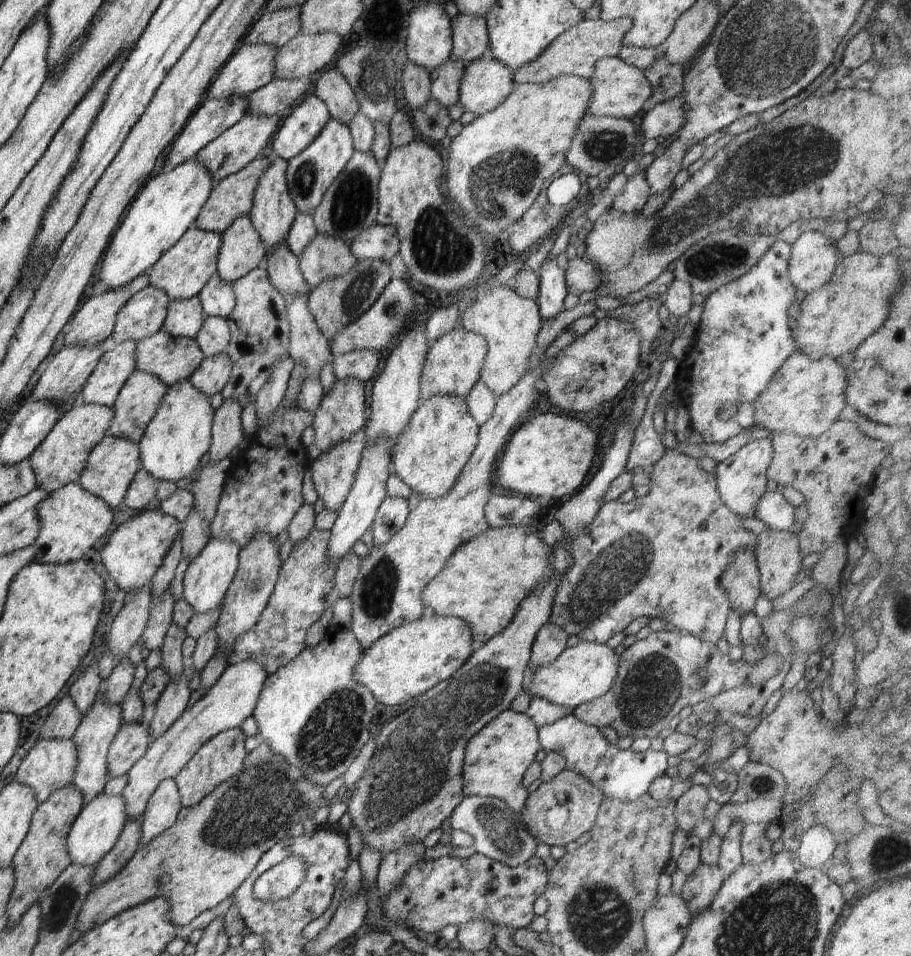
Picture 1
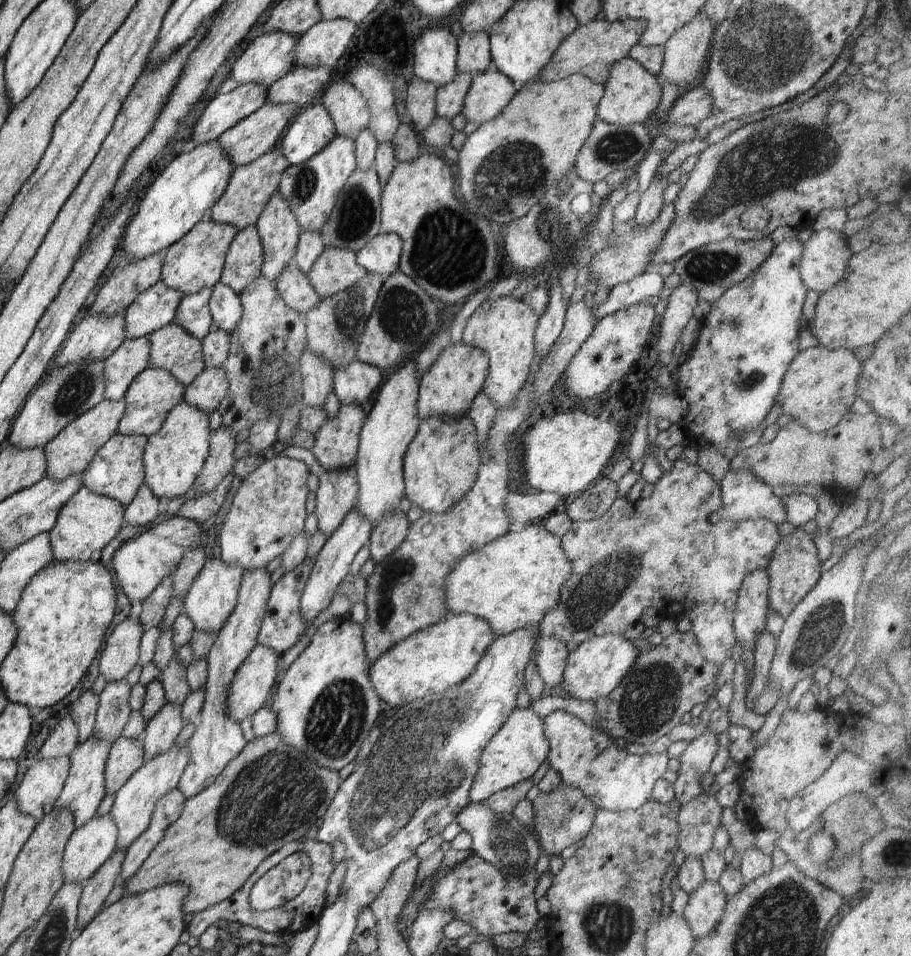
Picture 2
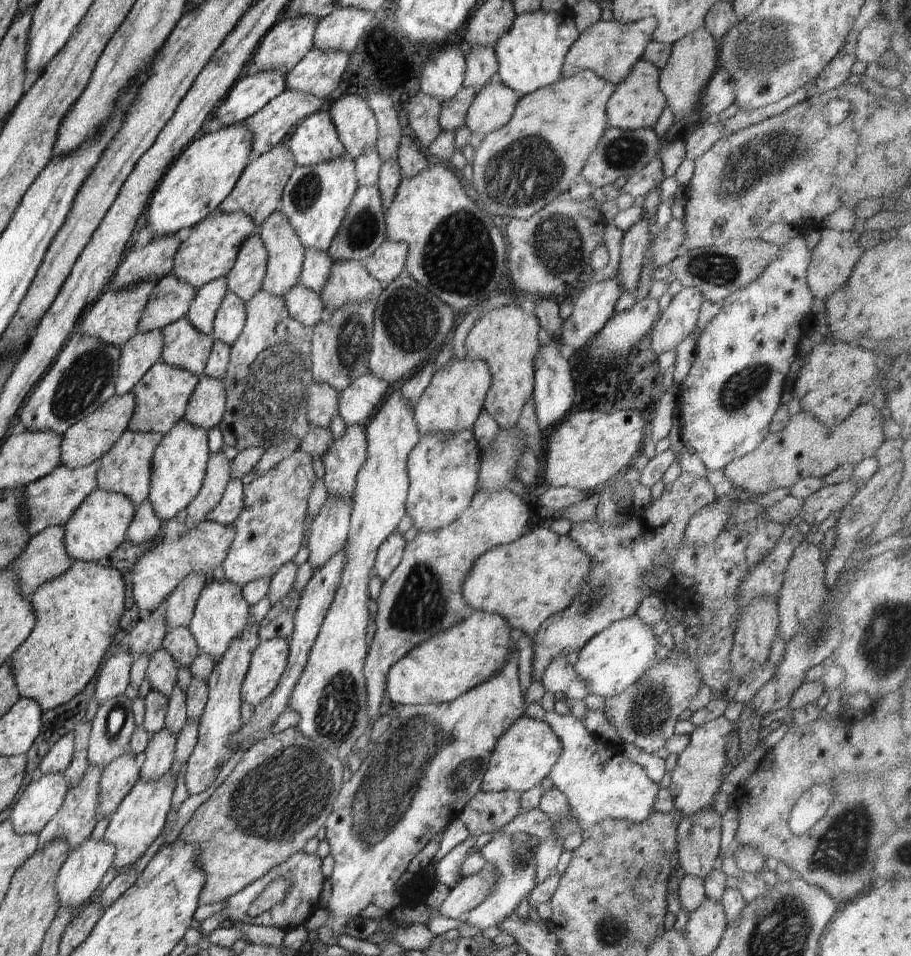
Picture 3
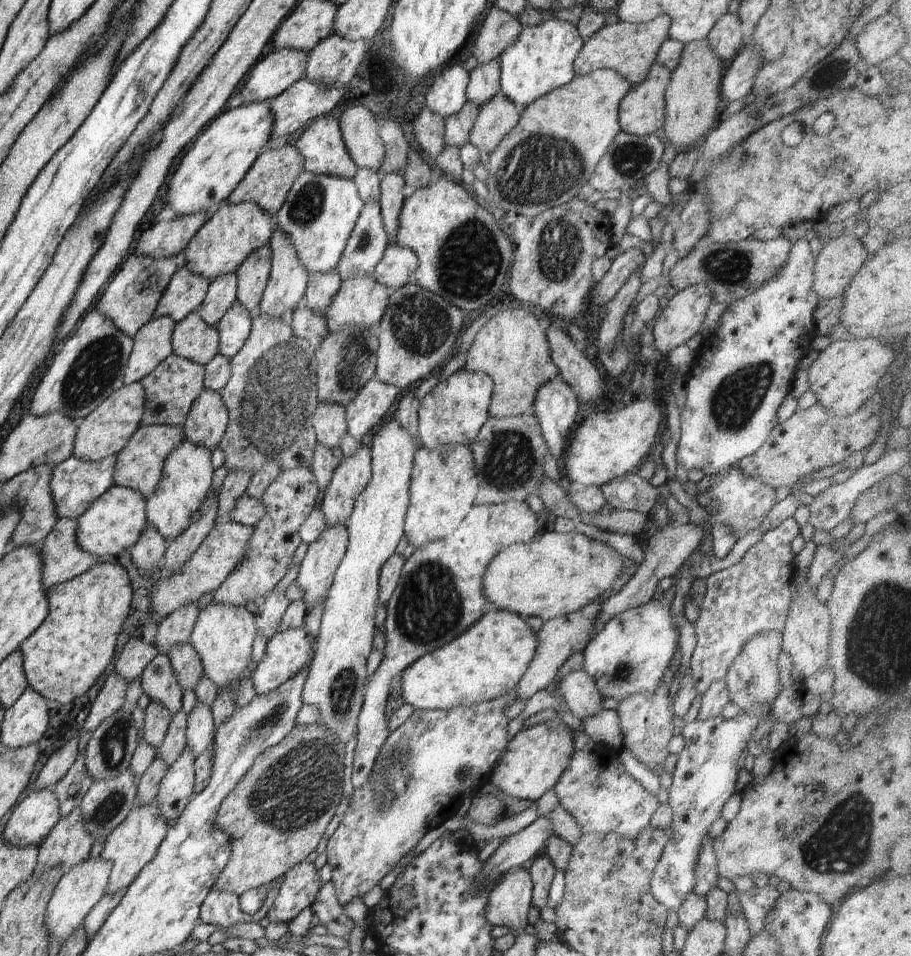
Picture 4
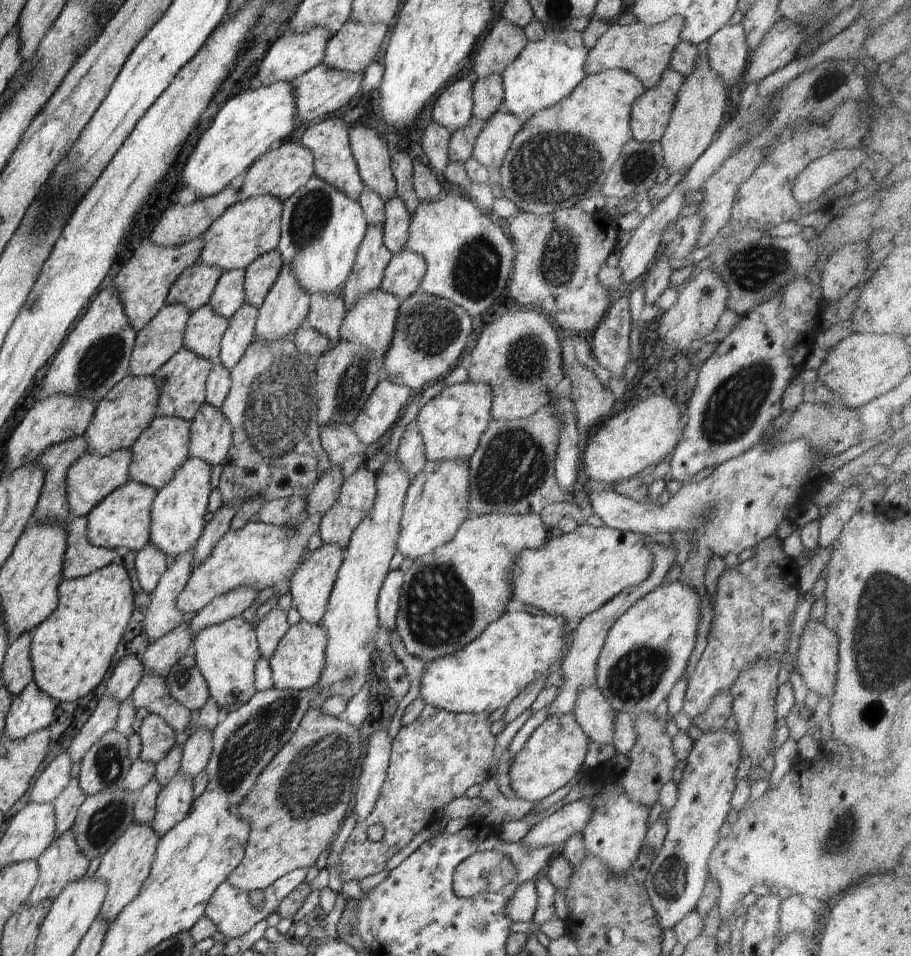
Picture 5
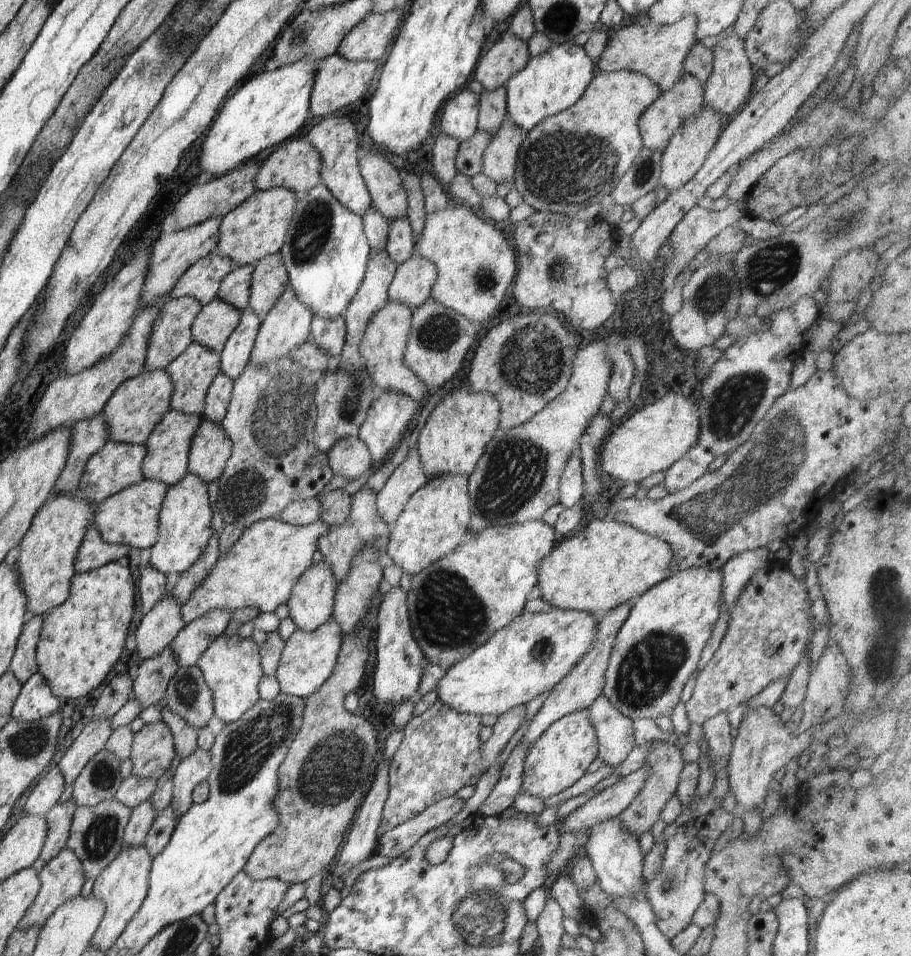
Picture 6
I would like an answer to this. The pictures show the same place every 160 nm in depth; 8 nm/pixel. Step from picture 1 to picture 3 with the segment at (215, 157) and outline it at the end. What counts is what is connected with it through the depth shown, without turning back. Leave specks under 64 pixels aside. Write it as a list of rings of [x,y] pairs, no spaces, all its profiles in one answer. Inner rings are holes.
[[[286,90],[283,94],[272,99],[262,110],[244,122],[246,128],[250,132],[254,132],[252,134],[252,157],[261,156],[283,143],[292,126],[298,125],[304,118],[308,118],[313,113],[324,110],[328,104],[329,102],[326,99],[316,98],[312,94],[298,90]]]

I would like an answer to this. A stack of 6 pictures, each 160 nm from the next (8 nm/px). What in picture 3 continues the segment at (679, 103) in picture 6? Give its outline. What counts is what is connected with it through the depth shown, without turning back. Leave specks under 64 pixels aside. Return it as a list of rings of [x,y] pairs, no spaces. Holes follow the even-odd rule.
[[[642,59],[632,66],[623,82],[616,85],[616,92],[608,100],[606,118],[608,127],[622,130],[644,130],[652,128],[658,121],[666,102],[659,88],[660,70],[652,62]]]

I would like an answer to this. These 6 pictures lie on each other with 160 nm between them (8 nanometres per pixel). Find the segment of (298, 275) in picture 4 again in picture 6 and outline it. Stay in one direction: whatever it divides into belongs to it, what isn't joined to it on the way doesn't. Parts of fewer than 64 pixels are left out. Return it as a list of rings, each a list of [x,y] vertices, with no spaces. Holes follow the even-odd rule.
[[[289,286],[284,290],[284,294],[276,300],[274,308],[268,314],[262,317],[261,326],[250,356],[250,364],[254,366],[262,366],[268,364],[272,360],[291,356],[291,352],[302,346],[311,336],[311,322],[314,316],[308,306],[304,306],[293,289]]]

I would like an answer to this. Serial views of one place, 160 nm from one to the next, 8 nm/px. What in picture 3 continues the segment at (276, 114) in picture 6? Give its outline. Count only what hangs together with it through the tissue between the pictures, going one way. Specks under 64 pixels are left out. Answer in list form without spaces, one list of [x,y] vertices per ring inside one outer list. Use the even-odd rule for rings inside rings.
[[[244,122],[230,124],[194,140],[178,155],[150,198],[146,218],[154,238],[195,226],[218,209],[253,158],[252,134],[254,132],[250,132]]]

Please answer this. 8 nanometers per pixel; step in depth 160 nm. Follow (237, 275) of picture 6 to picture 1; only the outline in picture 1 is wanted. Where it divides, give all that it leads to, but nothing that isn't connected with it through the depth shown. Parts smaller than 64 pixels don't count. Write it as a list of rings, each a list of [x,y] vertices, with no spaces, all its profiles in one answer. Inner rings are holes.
[[[198,297],[179,301],[170,299],[161,330],[171,334],[174,338],[194,339],[205,317]]]

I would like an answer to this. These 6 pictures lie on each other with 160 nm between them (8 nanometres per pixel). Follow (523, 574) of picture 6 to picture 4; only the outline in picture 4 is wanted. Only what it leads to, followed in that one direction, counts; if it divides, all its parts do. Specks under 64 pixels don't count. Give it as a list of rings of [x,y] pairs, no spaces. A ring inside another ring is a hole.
[[[506,501],[498,504],[486,504],[486,506],[473,506],[474,508],[470,509],[466,518],[450,536],[419,546],[410,558],[405,560],[398,584],[387,602],[383,658],[379,668],[365,682],[363,705],[357,718],[357,744],[352,762],[352,776],[350,776],[356,789],[361,789],[370,781],[370,773],[377,761],[378,753],[390,733],[385,708],[388,696],[392,693],[390,682],[394,680],[394,676],[400,675],[410,663],[423,654],[428,654],[430,651],[444,646],[447,642],[453,641],[484,615],[482,606],[486,604],[487,600],[482,594],[480,580],[482,580],[482,574],[490,564],[492,556],[507,546],[534,540],[536,534],[543,529],[542,518],[530,509],[526,501]]]

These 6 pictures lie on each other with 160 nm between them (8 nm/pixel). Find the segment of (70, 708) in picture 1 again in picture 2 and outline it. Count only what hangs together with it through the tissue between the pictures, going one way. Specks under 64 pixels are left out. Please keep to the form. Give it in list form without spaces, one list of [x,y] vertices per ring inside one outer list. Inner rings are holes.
[[[65,716],[56,723],[52,734],[48,735],[44,746],[40,749],[40,758],[51,759],[62,755],[68,755],[78,744],[78,729],[72,717]]]

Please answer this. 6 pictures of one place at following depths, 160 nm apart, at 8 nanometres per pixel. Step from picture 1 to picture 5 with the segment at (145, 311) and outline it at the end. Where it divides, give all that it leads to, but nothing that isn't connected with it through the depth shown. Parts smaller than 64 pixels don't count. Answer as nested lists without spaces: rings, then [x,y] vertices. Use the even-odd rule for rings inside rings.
[[[198,261],[185,268],[174,281],[166,297],[166,305],[184,305],[191,313],[208,305],[218,279],[224,271]]]

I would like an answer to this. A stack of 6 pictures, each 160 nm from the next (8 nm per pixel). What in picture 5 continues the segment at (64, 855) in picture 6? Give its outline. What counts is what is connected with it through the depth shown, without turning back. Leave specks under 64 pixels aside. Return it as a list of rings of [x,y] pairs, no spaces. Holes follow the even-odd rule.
[[[72,827],[55,837],[36,859],[39,877],[26,904],[32,906],[44,899],[54,900],[66,883],[85,876],[89,858],[78,848]]]

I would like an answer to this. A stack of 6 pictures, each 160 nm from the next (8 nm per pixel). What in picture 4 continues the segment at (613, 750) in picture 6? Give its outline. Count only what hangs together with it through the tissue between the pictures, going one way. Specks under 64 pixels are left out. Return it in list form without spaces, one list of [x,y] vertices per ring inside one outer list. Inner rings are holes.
[[[583,668],[563,675],[555,687],[551,684],[549,690],[556,695],[564,696],[569,710],[580,720],[602,710],[600,701],[603,696]]]

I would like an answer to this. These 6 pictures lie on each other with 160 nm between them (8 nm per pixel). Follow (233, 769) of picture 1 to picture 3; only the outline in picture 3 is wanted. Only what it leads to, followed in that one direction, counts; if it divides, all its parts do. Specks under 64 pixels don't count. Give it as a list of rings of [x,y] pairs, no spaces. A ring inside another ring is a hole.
[[[248,618],[246,630],[242,630],[238,638],[234,638],[234,642],[228,646],[230,650],[215,662],[214,670],[208,676],[209,696],[204,714],[200,716],[200,724],[197,724],[196,746],[188,758],[184,773],[184,782],[190,795],[198,796],[206,792],[216,782],[223,765],[228,763],[238,748],[238,745],[232,744],[232,736],[240,730],[241,726],[241,689],[248,674],[253,651],[260,644],[257,630],[252,624],[252,619]]]

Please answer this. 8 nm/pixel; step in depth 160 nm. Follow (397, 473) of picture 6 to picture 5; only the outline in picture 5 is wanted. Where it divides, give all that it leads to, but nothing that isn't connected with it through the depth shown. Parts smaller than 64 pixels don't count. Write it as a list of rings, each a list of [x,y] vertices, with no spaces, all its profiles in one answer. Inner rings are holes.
[[[414,420],[402,431],[396,454],[397,459],[409,474],[409,480],[412,480],[422,470],[427,461],[425,444]]]

